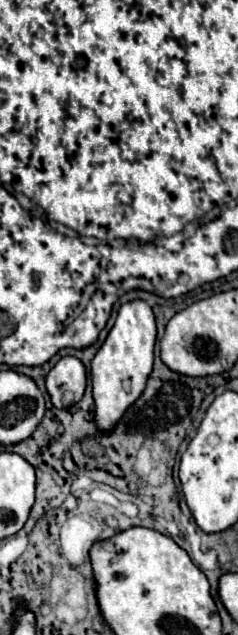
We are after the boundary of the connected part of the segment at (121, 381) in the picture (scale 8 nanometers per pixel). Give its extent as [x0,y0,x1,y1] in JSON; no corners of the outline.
[92,301,156,435]

